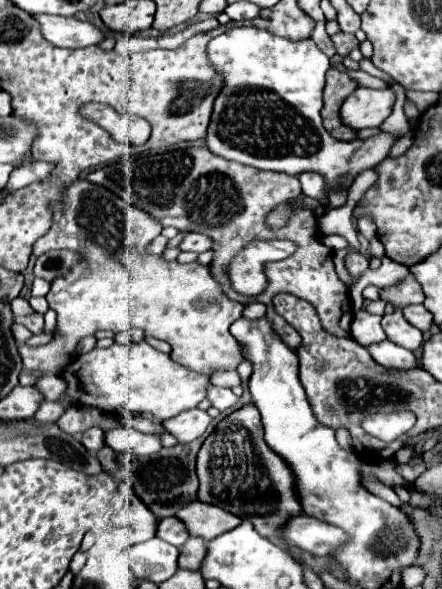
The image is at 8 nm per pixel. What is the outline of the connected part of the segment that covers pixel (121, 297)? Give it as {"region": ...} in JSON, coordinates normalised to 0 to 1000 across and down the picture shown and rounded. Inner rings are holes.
{"region":[[[170,306],[152,319],[152,333],[129,350],[115,390],[79,411],[75,431],[93,435],[97,428],[120,421],[156,421],[174,424],[188,435],[188,445],[156,458],[156,465],[147,465],[143,472],[115,479],[106,509],[111,523],[129,530],[129,564],[120,577],[102,587],[70,591],[57,582],[43,586],[57,628],[88,628],[97,635],[120,638],[138,635],[170,608],[170,591],[183,574],[210,570],[219,560],[251,560],[265,567],[287,564],[292,557],[319,557],[333,570],[382,581],[391,591],[391,611],[450,635],[477,638],[482,632],[532,628],[541,621],[550,604],[541,598],[536,577],[518,564],[518,553],[545,537],[550,516],[527,513],[505,499],[500,486],[477,472],[473,452],[455,452],[446,445],[369,445],[360,435],[328,431],[328,418],[360,397],[364,380],[351,370],[342,370],[342,363],[328,363],[328,357],[314,357],[278,343],[278,336],[269,336],[251,323],[224,312],[206,312],[197,306]]]}

